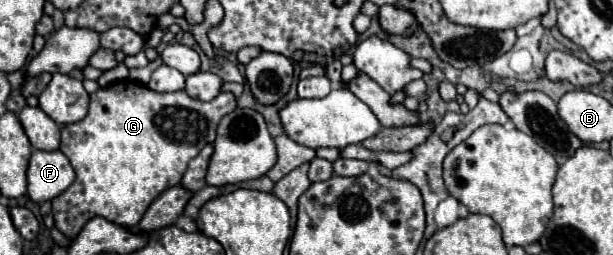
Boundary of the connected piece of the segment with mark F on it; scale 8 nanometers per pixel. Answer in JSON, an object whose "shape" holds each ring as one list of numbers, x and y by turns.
{"shape":[[35,150,31,154,29,170,27,170,27,194,33,202,53,200,61,192,65,192,75,180,75,170,69,158,61,150]]}

